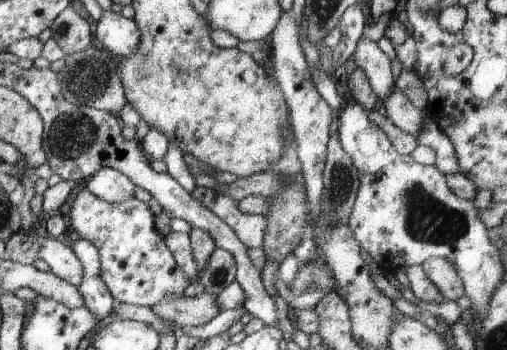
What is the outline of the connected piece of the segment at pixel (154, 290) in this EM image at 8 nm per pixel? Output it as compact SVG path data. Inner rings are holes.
M86 188L76 194L70 208L68 226L70 231L76 231L81 239L90 242L99 253L102 274L100 277L114 301L152 309L165 298L182 297L191 282L176 264L172 252L168 249L164 237L155 228L155 218L147 203L137 200L135 196L124 202L110 203L97 198Z

